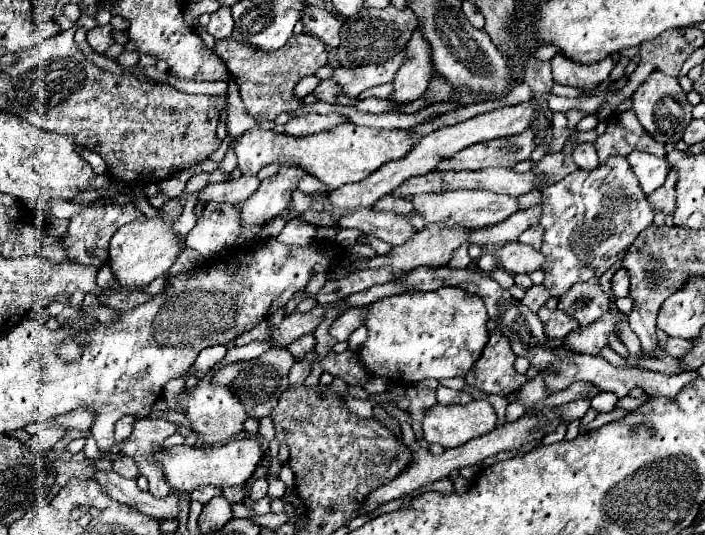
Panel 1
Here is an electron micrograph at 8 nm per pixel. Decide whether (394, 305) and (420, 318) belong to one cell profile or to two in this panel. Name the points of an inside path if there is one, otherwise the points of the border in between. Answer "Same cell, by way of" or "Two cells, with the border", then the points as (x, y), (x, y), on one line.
Same cell, by way of (404, 320)

